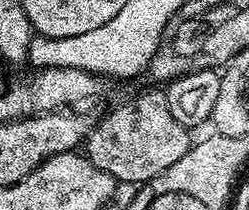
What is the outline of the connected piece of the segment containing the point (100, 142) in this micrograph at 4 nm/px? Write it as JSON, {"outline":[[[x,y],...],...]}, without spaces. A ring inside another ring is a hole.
{"outline":[[[158,91],[142,93],[139,97],[130,97],[120,102],[103,121],[101,118],[90,130],[84,142],[84,153],[96,167],[100,167],[100,171],[112,175],[115,182],[145,183],[168,171],[172,163],[184,159],[191,144],[191,130],[176,123],[172,111],[168,111],[165,92]]]}

